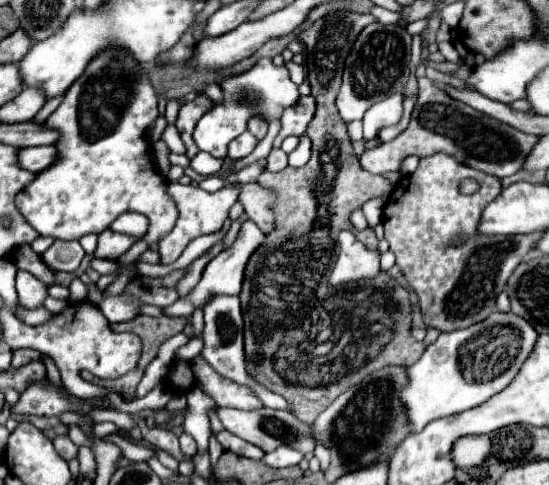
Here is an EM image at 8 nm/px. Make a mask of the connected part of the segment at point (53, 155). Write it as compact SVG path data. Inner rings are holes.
M30 147L18 151L18 161L24 169L30 169L32 173L42 173L50 165L54 165L58 159L58 151L54 147Z

